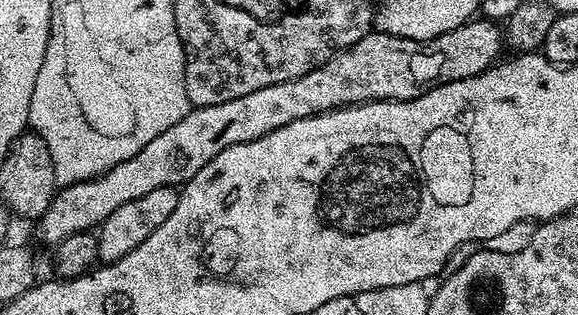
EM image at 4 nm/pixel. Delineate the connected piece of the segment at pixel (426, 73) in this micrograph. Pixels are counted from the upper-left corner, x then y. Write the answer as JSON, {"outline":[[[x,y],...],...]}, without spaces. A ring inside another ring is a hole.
{"outline":[[[485,16],[465,22],[460,28],[452,28],[452,32],[444,32],[427,42],[368,33],[356,40],[356,44],[312,68],[312,72],[296,76],[296,80],[268,84],[268,88],[256,88],[256,92],[248,92],[248,96],[236,100],[224,100],[224,104],[193,107],[184,120],[176,120],[172,128],[160,132],[156,140],[144,144],[144,148],[124,164],[118,164],[99,178],[62,186],[55,193],[52,204],[48,204],[48,212],[37,219],[38,238],[49,248],[56,248],[68,240],[68,236],[101,227],[106,218],[112,216],[120,204],[128,204],[128,200],[140,200],[140,196],[148,196],[148,192],[156,192],[156,188],[185,186],[204,164],[216,160],[216,156],[220,156],[224,148],[232,148],[232,144],[260,140],[260,136],[268,136],[268,132],[292,124],[292,120],[341,110],[343,106],[412,100],[440,84],[483,74],[499,61],[501,50],[504,50],[503,31],[497,21]]]}

